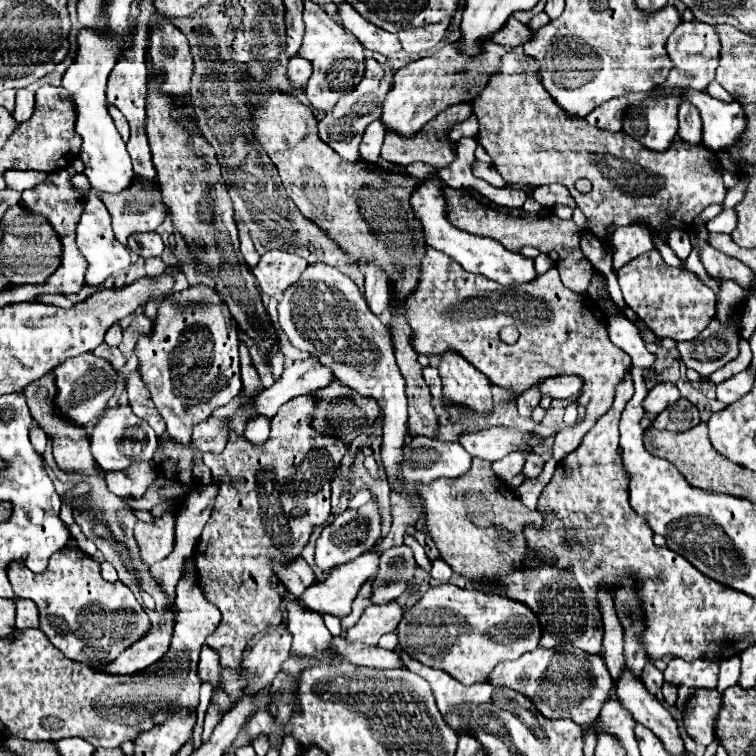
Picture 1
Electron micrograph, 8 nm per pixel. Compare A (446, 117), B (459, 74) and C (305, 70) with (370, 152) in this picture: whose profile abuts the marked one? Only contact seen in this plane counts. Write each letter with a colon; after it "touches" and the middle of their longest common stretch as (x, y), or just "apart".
A: touches (382, 144)
B: touches (383, 123)
C: apart

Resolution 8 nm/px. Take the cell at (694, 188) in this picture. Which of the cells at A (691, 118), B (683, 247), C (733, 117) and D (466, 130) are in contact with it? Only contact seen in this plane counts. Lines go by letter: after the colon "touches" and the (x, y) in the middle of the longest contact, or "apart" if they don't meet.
A: touches (690, 144)
B: touches (674, 228)
C: touches (708, 147)
D: touches (478, 123)

